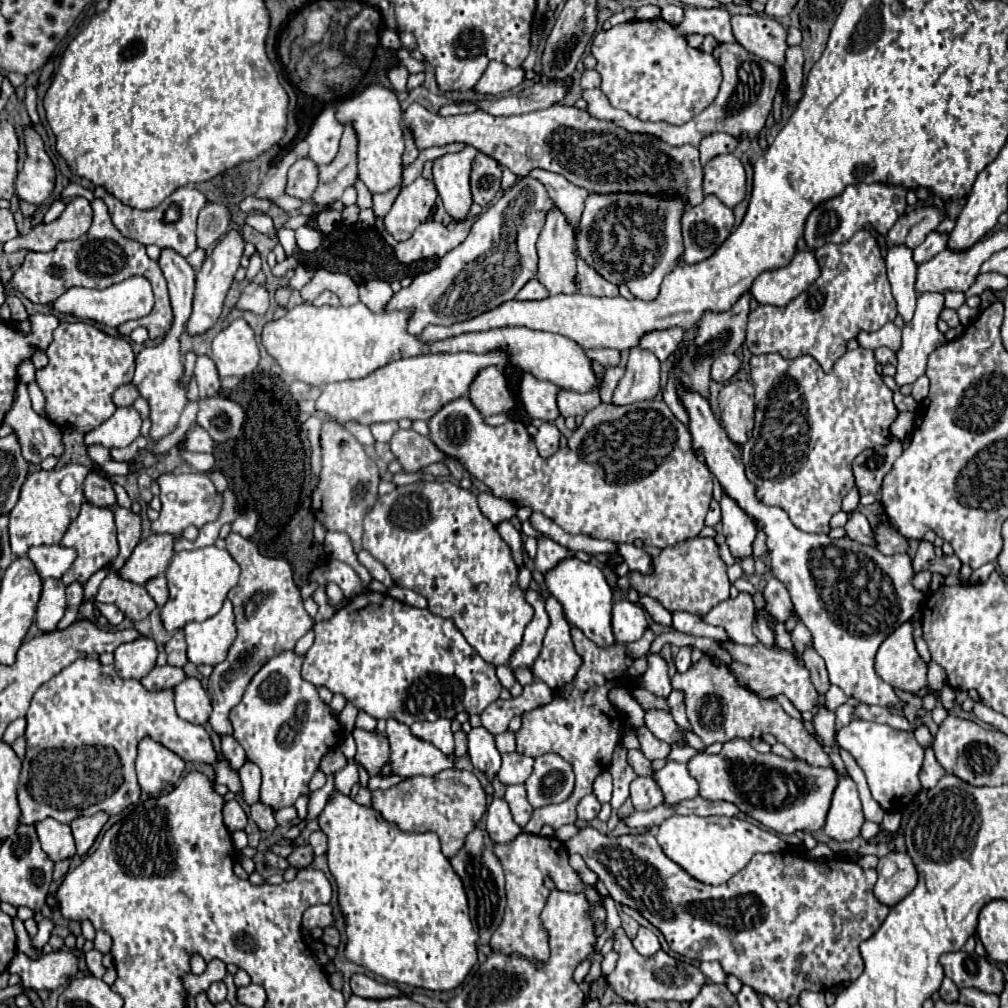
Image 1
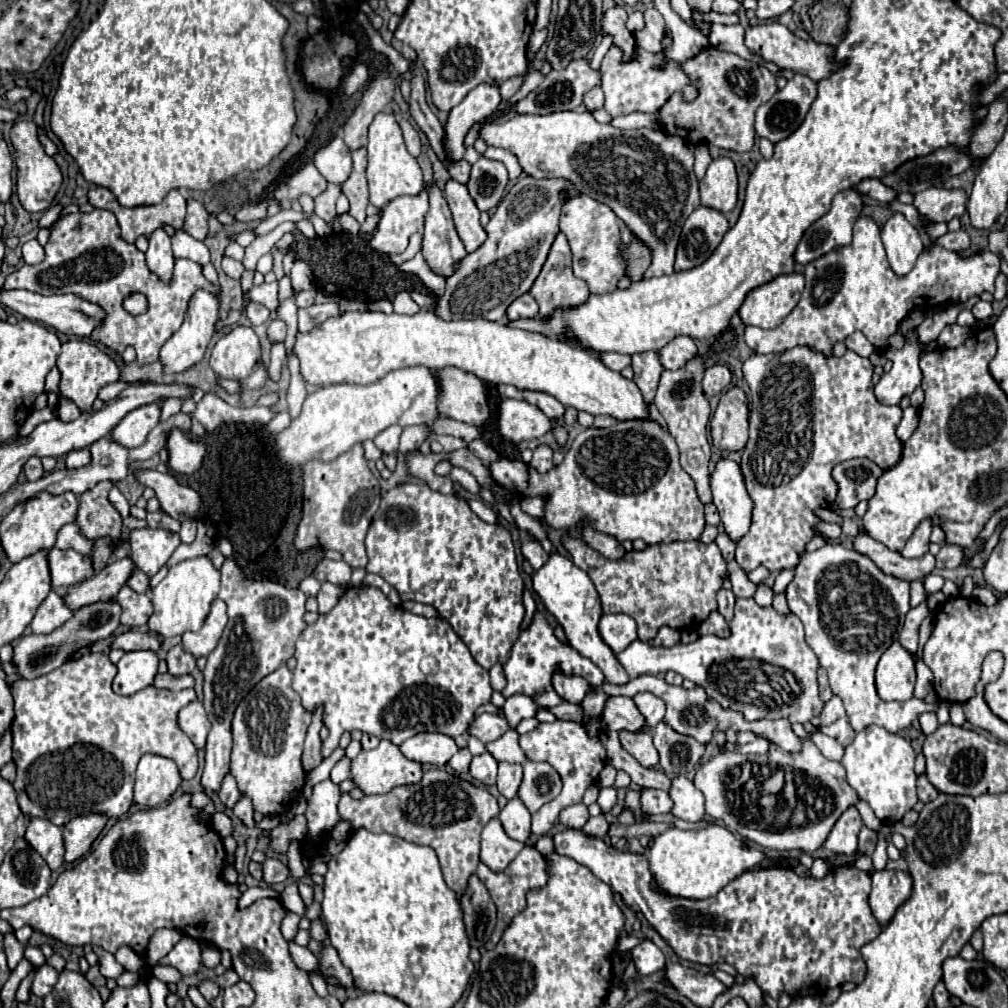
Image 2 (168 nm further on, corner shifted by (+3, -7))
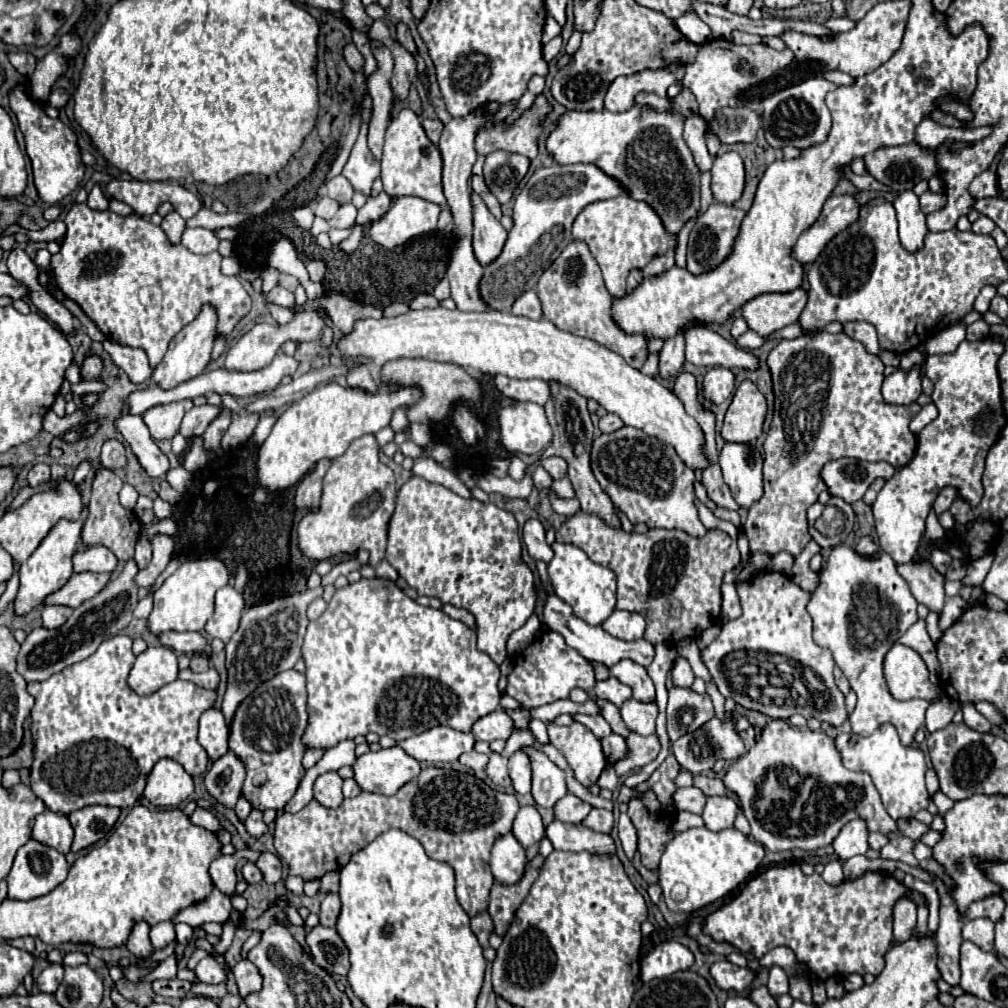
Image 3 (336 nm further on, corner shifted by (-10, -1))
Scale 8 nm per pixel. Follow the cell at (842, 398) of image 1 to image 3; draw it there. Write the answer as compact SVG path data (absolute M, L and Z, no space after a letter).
M817 332L799 336L795 340L781 340L767 356L767 366L773 380L773 420L767 432L763 450L765 450L765 466L763 466L763 498L749 510L747 522L743 526L743 534L749 540L753 554L777 554L787 552L791 556L799 556L803 548L811 542L811 534L807 530L807 508L817 502L817 496L827 490L827 484L821 478L821 470L827 462L853 456L867 462L885 460L895 468L905 466L917 448L917 438L909 430L911 418L921 410L917 402L909 406L887 404L881 396L881 382L885 364L879 356L873 356L865 350L865 346L847 334L829 334Z

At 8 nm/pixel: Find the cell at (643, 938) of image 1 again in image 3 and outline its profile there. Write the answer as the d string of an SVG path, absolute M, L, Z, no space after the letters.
M663 942L655 946L641 960L641 982L651 982L653 978L669 976L679 970L687 970L693 964L693 954L679 942Z

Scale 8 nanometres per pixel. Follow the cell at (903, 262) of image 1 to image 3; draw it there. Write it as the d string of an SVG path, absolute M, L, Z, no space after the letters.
M913 190L901 192L895 200L897 220L899 220L899 240L901 246L907 252L917 252L923 248L923 240L927 230L925 214L919 208L919 198L913 194Z

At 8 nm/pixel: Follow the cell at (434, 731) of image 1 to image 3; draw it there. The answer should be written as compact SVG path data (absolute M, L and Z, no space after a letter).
M435 726L419 736L411 736L399 746L421 762L455 762L463 752L473 750L475 736L451 730L447 726Z

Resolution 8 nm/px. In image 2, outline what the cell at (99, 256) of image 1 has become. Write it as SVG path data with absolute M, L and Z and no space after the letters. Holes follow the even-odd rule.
M96 208L90 214L66 214L52 224L52 234L44 246L46 258L40 264L26 264L20 270L6 276L6 290L30 290L42 296L52 294L74 294L82 300L98 304L108 316L108 326L96 328L90 338L98 344L104 344L112 352L122 354L126 346L134 346L138 364L152 364L158 360L158 352L164 342L180 328L184 312L192 294L198 288L210 290L220 296L220 286L208 282L202 274L198 262L186 258L174 260L174 274L170 284L162 282L154 272L148 270L144 252L134 244L122 240L118 220L112 212ZM130 294L144 294L148 300L148 310L144 316L126 316L122 302Z

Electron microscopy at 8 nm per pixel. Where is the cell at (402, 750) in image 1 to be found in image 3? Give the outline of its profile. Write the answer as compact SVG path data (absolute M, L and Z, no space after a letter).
M401 746L381 748L367 752L353 764L355 782L361 790L377 792L383 796L395 794L403 784L415 780L421 774L419 760L411 758Z

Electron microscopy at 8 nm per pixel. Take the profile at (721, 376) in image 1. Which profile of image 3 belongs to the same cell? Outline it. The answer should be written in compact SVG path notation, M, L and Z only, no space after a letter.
M723 366L711 368L703 380L705 400L713 404L721 404L723 400L727 400L733 388L735 388L735 376L729 368L723 368Z

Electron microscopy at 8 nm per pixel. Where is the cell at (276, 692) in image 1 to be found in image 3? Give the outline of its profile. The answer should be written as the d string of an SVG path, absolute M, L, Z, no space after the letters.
M295 668L279 672L277 676L273 676L271 680L263 682L251 696L247 696L241 706L235 712L233 724L231 724L231 736L229 736L229 748L243 760L245 768L247 768L247 778L243 784L243 796L251 802L253 808L257 810L267 810L267 808L275 808L275 810L283 810L285 804L293 798L293 794L297 792L303 776L305 776L305 768L301 764L303 754L307 750L307 746L303 744L303 734L307 730L307 692L305 692L305 674L297 672Z

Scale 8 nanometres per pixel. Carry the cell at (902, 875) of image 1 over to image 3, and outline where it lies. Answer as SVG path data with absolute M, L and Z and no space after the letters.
M903 894L893 906L893 942L911 938L917 922L917 904L909 894Z

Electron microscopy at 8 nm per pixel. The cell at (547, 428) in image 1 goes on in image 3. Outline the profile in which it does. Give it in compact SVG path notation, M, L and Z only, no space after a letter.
M559 456L545 458L545 460L541 462L541 466L543 466L553 478L561 478L561 476L567 474L567 462L565 462L563 458L559 458Z

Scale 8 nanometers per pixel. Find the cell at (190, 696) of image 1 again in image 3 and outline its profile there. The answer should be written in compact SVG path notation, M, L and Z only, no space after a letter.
M209 708L199 718L199 744L205 748L211 760L217 760L227 752L229 730L221 710Z

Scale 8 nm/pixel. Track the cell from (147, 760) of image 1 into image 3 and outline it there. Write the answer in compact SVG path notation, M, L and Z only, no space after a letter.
M161 758L147 780L143 796L155 806L177 806L193 794L193 778L173 758Z

